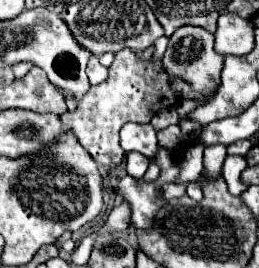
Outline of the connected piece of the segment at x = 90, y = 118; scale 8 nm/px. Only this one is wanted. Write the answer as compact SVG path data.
M123 49L115 53L115 61L109 67L109 77L99 83L91 85L91 89L79 99L75 111L67 111L61 115L61 123L77 135L79 143L89 151L89 155L105 167L117 167L125 151L119 145L119 129L127 121L135 123L149 123L155 115L155 103L167 105L171 99L177 99L169 87L169 75L157 59L139 61L131 49Z

